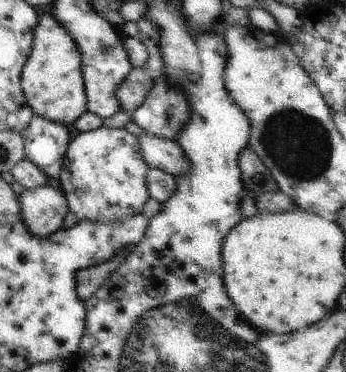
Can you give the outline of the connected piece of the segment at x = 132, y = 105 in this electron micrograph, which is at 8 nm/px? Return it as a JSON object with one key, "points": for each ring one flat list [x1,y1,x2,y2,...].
{"points":[[145,67,133,68,116,91,120,109,136,112,154,86,154,78]]}

